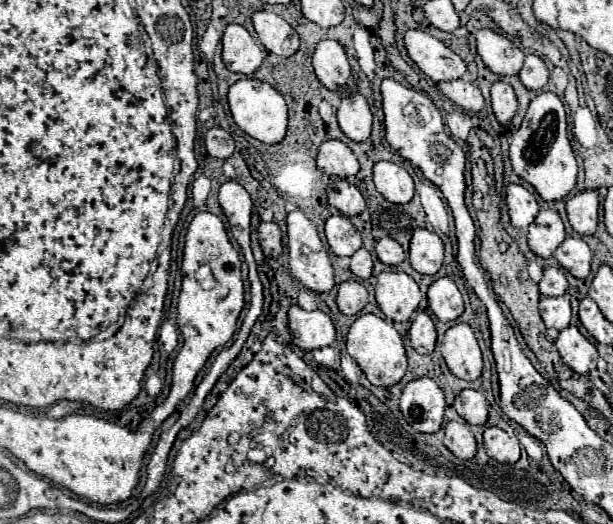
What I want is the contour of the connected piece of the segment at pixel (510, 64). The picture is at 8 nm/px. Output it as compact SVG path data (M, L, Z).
M482 28L476 32L476 48L484 64L500 76L514 76L522 68L524 52L506 36L490 28Z

